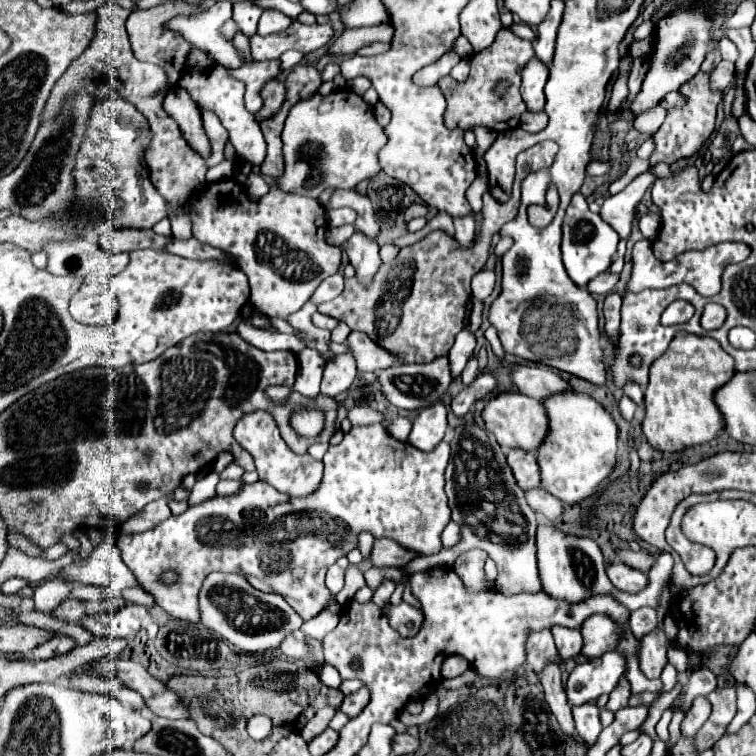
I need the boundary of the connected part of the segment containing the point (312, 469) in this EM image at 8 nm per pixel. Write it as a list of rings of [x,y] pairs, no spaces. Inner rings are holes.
[[[267,411],[247,413],[245,417],[241,417],[241,421],[237,421],[233,435],[239,441],[239,445],[253,455],[261,481],[271,483],[277,491],[287,493],[291,497],[307,497],[309,493],[317,491],[323,477],[323,463],[315,461],[311,455],[305,455],[305,457],[295,455],[281,439],[279,427],[273,421],[273,415],[269,415]]]

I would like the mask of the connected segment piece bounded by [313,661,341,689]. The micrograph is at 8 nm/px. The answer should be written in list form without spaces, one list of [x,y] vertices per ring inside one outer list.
[[[313,661],[313,665],[317,665],[317,667],[321,669],[319,677],[321,677],[321,681],[323,681],[327,687],[331,687],[331,689],[339,689],[339,685],[341,685],[341,677],[339,677],[339,671],[337,671],[333,665],[329,665],[327,661]]]

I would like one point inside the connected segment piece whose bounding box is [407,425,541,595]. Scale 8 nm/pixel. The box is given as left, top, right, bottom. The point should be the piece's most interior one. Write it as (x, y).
(486, 501)

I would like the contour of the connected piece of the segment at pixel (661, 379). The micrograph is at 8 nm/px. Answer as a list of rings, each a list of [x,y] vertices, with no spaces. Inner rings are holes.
[[[679,331],[667,353],[653,363],[649,385],[645,389],[647,415],[643,419],[643,433],[651,447],[677,453],[715,439],[723,431],[725,421],[713,401],[713,391],[725,385],[725,381],[731,381],[733,373],[733,357],[725,353],[715,339]]]

